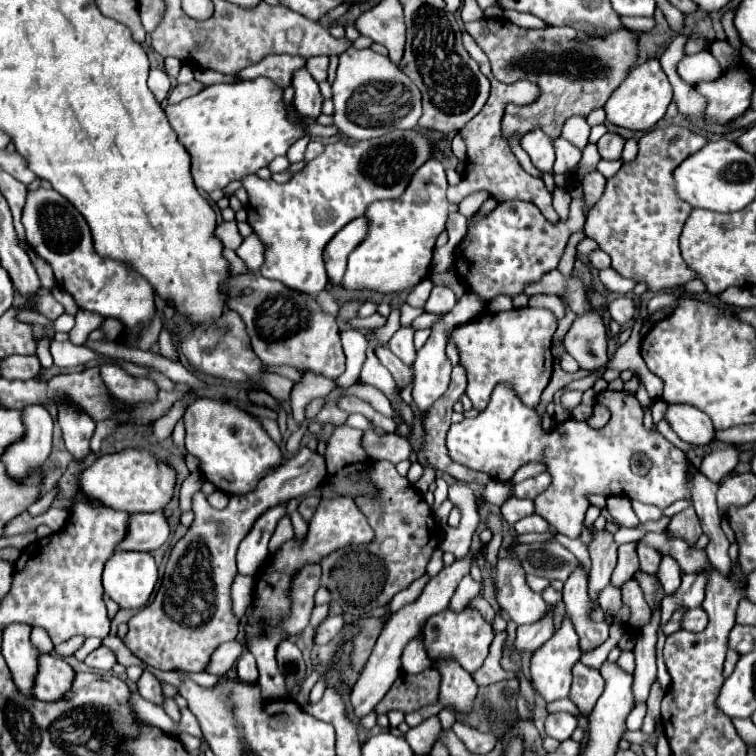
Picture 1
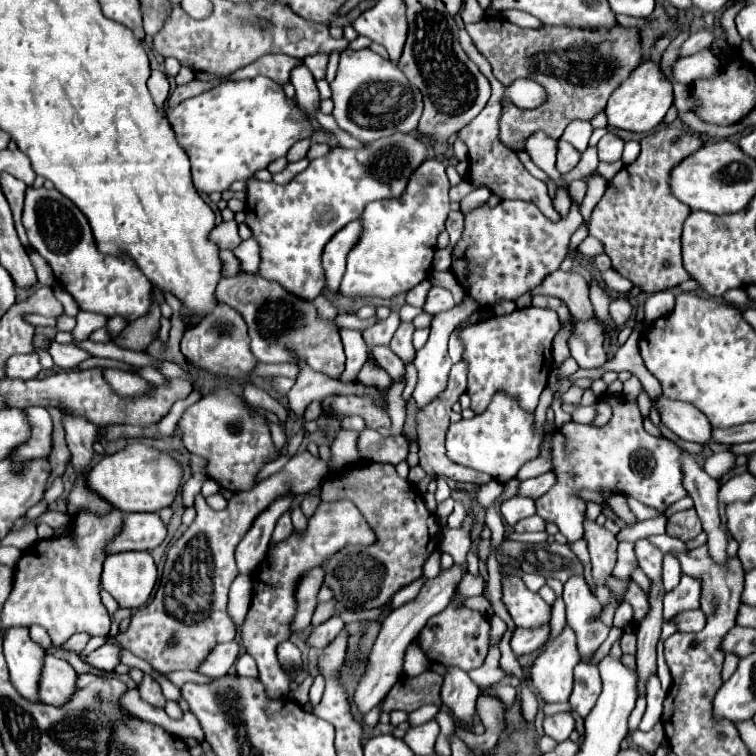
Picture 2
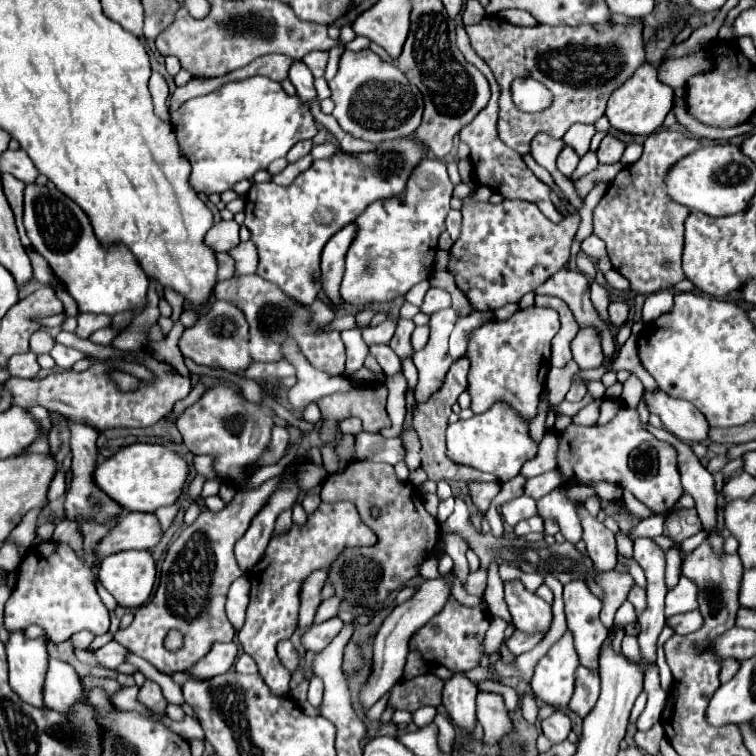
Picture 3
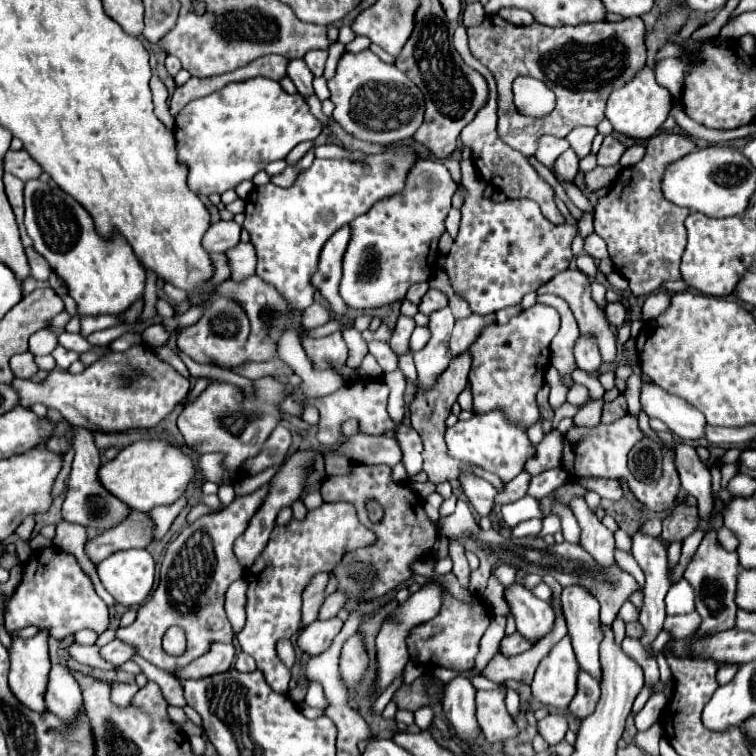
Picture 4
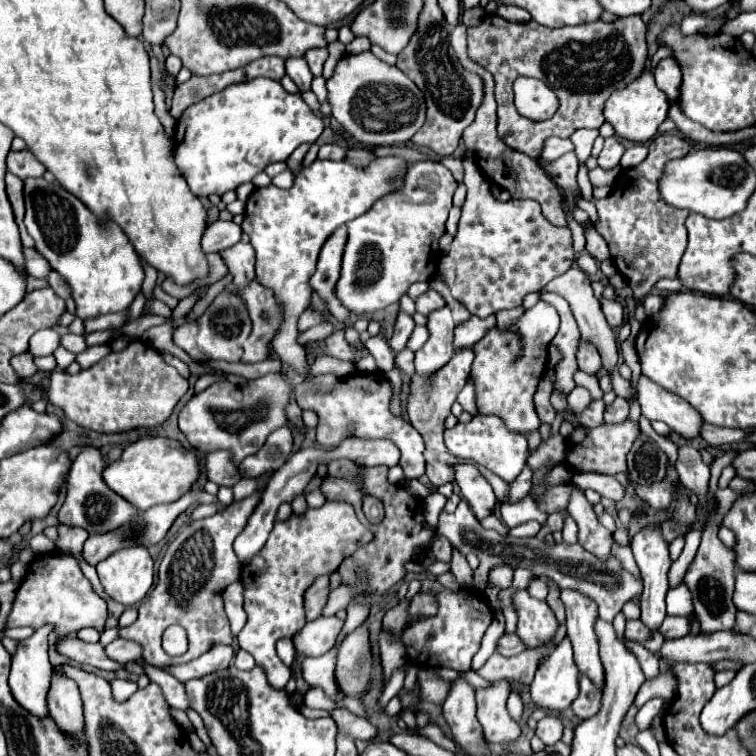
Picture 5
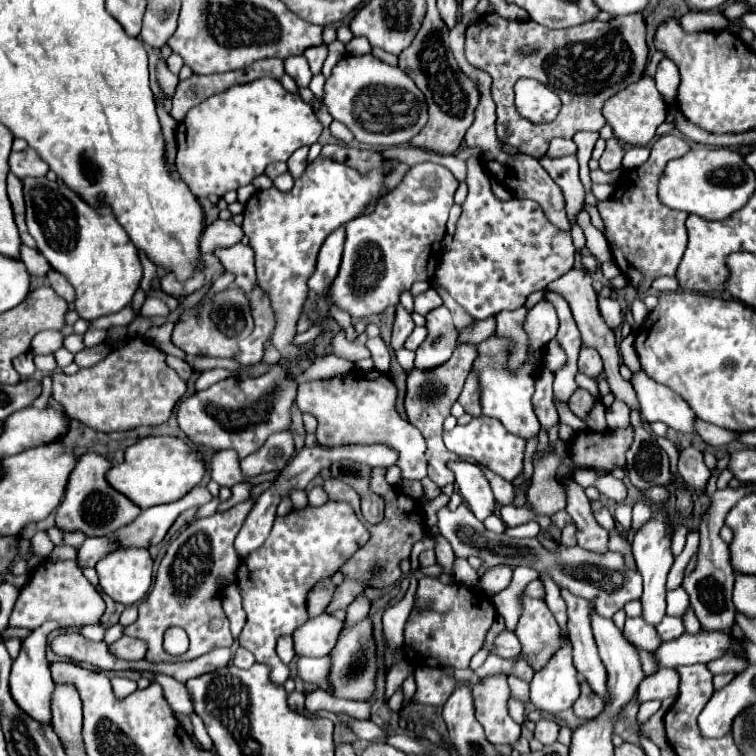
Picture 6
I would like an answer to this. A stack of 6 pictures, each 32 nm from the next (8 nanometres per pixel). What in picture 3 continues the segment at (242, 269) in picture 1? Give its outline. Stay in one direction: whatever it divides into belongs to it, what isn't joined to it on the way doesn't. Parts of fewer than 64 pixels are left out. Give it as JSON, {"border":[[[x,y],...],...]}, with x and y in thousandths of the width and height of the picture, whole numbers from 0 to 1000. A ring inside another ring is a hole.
{"border":[[[302,333],[286,336],[288,345],[287,373],[303,369],[310,365],[310,344]]]}

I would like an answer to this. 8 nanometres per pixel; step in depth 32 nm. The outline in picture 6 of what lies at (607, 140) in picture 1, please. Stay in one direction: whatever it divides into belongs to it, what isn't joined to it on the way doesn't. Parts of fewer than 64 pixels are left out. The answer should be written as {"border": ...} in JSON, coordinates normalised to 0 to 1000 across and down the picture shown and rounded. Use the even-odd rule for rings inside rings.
{"border":[[[807,183],[807,185],[802,188],[802,198],[799,198],[796,209],[794,209],[794,222],[796,222],[799,228],[812,228],[812,225],[817,225],[817,222],[823,220],[823,206],[825,206],[825,198],[823,198],[820,188],[817,188],[815,183]]]}

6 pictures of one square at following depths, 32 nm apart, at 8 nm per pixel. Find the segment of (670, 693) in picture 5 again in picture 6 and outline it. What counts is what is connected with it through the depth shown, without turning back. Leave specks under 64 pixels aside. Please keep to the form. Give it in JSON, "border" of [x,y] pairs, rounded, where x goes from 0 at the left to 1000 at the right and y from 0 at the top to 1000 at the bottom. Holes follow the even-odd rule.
{"border":[[[873,884],[868,892],[847,902],[844,923],[847,929],[854,929],[854,926],[878,926],[884,921],[894,921],[897,902],[899,902],[899,894],[894,884]]]}

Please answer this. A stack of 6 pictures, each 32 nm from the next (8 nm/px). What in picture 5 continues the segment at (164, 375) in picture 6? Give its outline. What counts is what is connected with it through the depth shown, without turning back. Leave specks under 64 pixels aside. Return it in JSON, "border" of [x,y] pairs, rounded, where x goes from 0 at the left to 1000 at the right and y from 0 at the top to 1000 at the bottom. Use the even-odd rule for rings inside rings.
{"border":[[[175,450],[164,463],[146,466],[130,481],[98,497],[85,489],[71,489],[66,495],[63,532],[82,540],[90,556],[111,566],[127,571],[167,571],[220,558],[246,516],[249,503],[222,484],[206,460],[193,458],[188,450]]]}

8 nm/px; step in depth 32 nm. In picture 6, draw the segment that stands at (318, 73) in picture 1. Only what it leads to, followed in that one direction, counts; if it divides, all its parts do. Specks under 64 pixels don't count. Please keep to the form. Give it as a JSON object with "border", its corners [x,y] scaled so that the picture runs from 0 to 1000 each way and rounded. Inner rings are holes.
{"border":[[[431,58],[413,61],[413,63],[407,63],[407,66],[402,69],[402,74],[405,74],[407,85],[410,85],[410,93],[413,93],[413,98],[421,98],[421,95],[426,93],[426,85],[429,85],[429,79],[431,79],[431,71],[434,71],[434,63],[431,63]]]}

